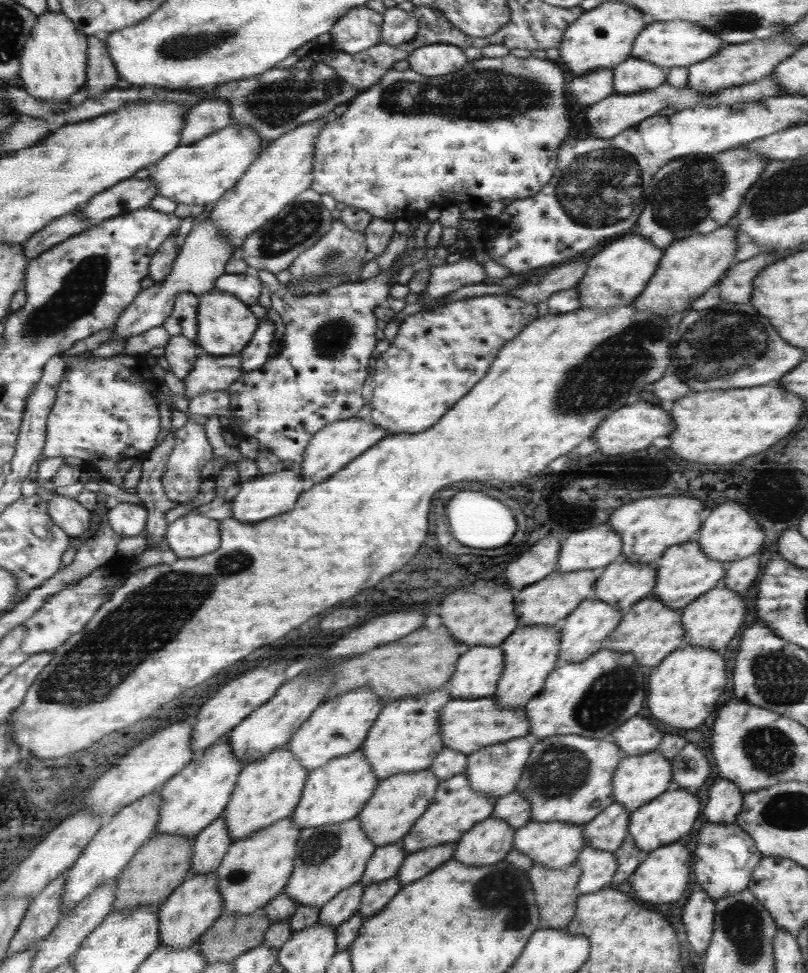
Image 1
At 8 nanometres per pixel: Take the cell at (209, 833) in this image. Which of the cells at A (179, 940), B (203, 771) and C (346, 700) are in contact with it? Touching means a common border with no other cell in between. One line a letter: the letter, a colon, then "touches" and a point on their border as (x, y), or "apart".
A: touches (202, 874)
B: touches (207, 824)
C: apart

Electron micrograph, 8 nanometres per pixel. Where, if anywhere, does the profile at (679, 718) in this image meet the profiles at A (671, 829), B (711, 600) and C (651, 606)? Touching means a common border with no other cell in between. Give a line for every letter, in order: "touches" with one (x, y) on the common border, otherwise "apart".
A: apart
B: touches (704, 647)
C: touches (666, 655)

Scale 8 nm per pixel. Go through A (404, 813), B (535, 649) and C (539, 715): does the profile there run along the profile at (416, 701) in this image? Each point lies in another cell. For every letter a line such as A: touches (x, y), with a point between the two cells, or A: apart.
A: touches (402, 772)
B: apart
C: apart

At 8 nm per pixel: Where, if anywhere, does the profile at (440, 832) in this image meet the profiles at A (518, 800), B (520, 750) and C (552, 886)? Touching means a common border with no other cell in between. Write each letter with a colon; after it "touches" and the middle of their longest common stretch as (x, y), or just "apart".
A: touches (492, 806)
B: touches (474, 790)
C: apart

